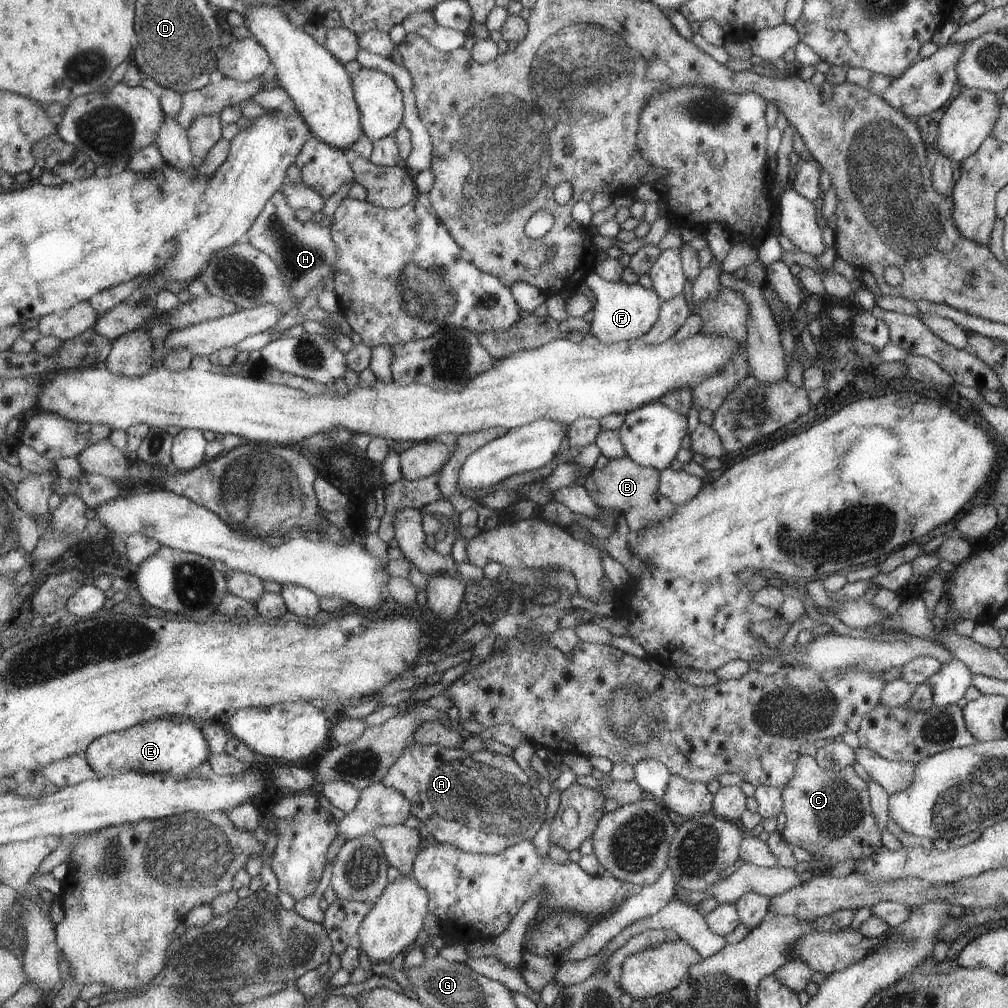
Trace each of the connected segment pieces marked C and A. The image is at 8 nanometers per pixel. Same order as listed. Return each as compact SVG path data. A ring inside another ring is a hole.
M800 754L791 780L782 787L785 826L780 836L791 847L802 848L824 866L867 858L881 845L880 832L869 806L867 784L849 764L839 770L819 768L811 756Z
M412 738L383 782L407 796L413 808L412 815L424 823L436 841L459 846L465 852L497 855L523 840L534 840L543 828L547 814L547 797L539 792L533 778L525 774L511 754L503 755L494 751L471 754L463 749L444 748L439 744L417 744Z

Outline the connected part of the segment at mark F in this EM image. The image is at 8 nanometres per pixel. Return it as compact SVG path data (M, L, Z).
M593 272L586 276L584 282L594 296L590 333L598 343L614 344L637 340L654 327L654 323L658 320L659 298L652 289L645 290L637 283L607 282Z

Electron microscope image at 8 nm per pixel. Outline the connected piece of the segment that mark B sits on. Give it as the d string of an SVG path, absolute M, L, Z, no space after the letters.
M624 455L619 459L609 459L607 465L601 469L592 468L589 476L585 476L583 488L597 508L615 510L615 512L625 514L631 508L643 507L658 491L658 477L657 469L643 467Z

